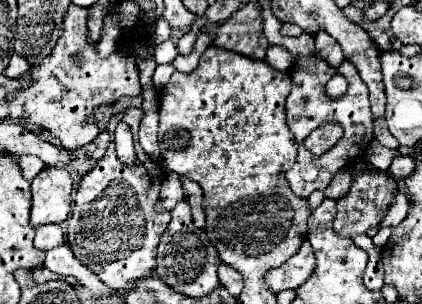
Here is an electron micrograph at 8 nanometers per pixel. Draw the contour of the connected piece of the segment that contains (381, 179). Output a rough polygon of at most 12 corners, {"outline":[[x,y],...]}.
{"outline":[[366,170],[336,200],[344,238],[380,226],[398,194],[388,172]]}

